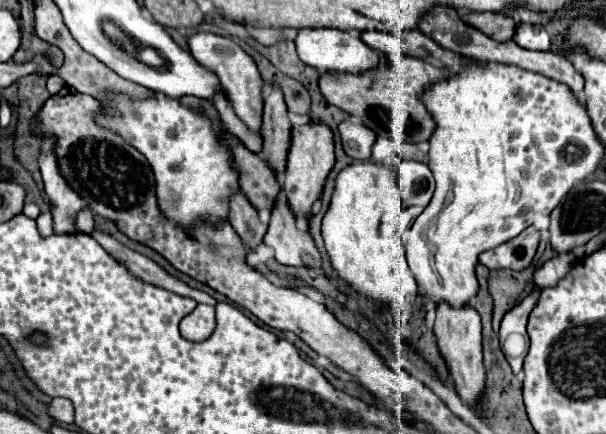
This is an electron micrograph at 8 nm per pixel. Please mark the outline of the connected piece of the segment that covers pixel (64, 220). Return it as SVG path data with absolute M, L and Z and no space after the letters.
M46 137L40 147L40 171L44 179L44 193L50 203L50 211L54 217L54 233L70 235L76 233L76 215L84 209L84 201L66 185L62 175L58 173L56 155L52 153L54 139Z

